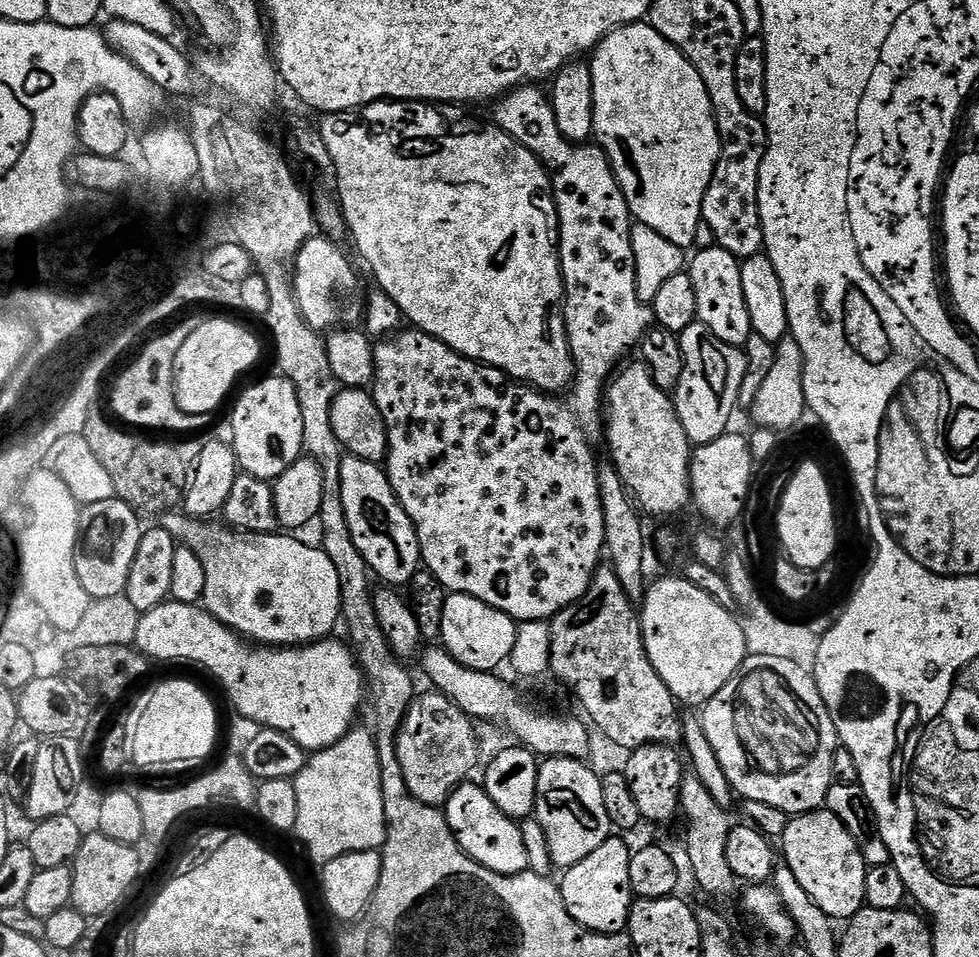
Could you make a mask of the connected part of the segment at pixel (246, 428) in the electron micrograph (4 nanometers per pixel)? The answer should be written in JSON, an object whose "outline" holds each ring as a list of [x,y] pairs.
{"outline":[[[275,375],[250,385],[241,394],[240,401],[232,412],[232,436],[230,435],[230,443],[236,455],[236,461],[240,463],[241,473],[269,482],[275,482],[279,476],[286,474],[286,470],[290,470],[290,466],[294,466],[294,462],[301,459],[304,452],[302,406],[298,406],[298,394],[284,375]]]}

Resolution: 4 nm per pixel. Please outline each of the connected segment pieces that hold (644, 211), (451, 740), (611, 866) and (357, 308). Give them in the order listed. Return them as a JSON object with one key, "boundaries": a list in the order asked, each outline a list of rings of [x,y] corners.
{"boundaries":[[[[647,22],[623,24],[621,28],[615,28],[605,40],[601,40],[600,45],[591,53],[590,63],[594,78],[594,136],[599,147],[603,148],[608,156],[612,172],[620,184],[633,221],[650,226],[650,230],[662,234],[662,238],[666,238],[666,242],[674,242],[674,246],[685,250],[691,249],[698,238],[698,226],[704,219],[702,206],[706,198],[706,190],[714,178],[714,170],[718,166],[720,157],[720,135],[716,125],[716,112],[712,108],[710,94],[706,90],[706,82],[702,82],[702,74],[698,74],[698,70],[694,70],[694,66],[684,57],[682,50],[678,50],[670,42],[666,42],[666,38],[662,38],[662,34],[658,34],[658,30],[654,30]]],[[[428,690],[412,700],[396,736],[396,750],[407,789],[427,805],[443,807],[458,785],[465,783],[477,766],[480,744],[472,718],[440,692]]],[[[609,838],[594,850],[594,854],[586,854],[582,862],[563,873],[564,880],[559,881],[562,902],[566,902],[566,910],[570,910],[570,918],[574,918],[574,922],[603,936],[627,929],[634,899],[630,886],[631,857],[630,848],[622,841]]],[[[316,234],[304,243],[294,261],[296,301],[308,325],[321,334],[359,325],[356,323],[359,320],[361,323],[366,312],[366,296],[363,291],[360,293],[360,276],[351,258],[340,247],[337,241]]]]}

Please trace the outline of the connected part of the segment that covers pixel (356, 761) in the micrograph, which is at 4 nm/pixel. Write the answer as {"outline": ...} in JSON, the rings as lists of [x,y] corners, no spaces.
{"outline":[[[353,727],[341,740],[334,742],[334,746],[311,753],[303,770],[294,777],[298,794],[298,822],[294,834],[306,846],[311,860],[317,866],[326,865],[342,854],[375,852],[384,846],[388,823],[384,813],[382,770],[379,766],[376,737],[367,727],[360,727]]]}

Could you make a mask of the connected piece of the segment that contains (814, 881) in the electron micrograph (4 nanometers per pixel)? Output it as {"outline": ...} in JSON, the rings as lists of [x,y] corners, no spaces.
{"outline":[[[821,810],[808,812],[805,816],[791,817],[782,837],[782,859],[794,870],[798,882],[818,906],[833,920],[847,922],[860,913],[866,901],[866,874],[869,865],[864,863],[862,854],[846,826],[838,822],[832,812]]]}

